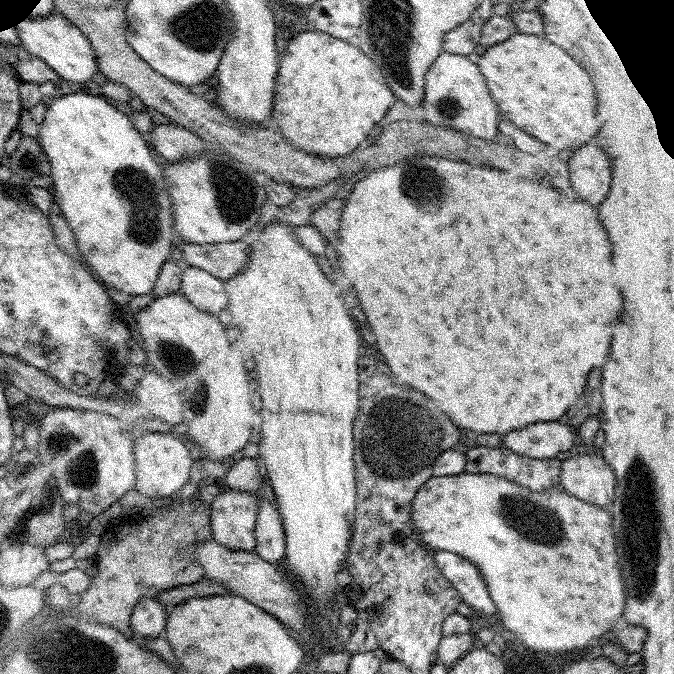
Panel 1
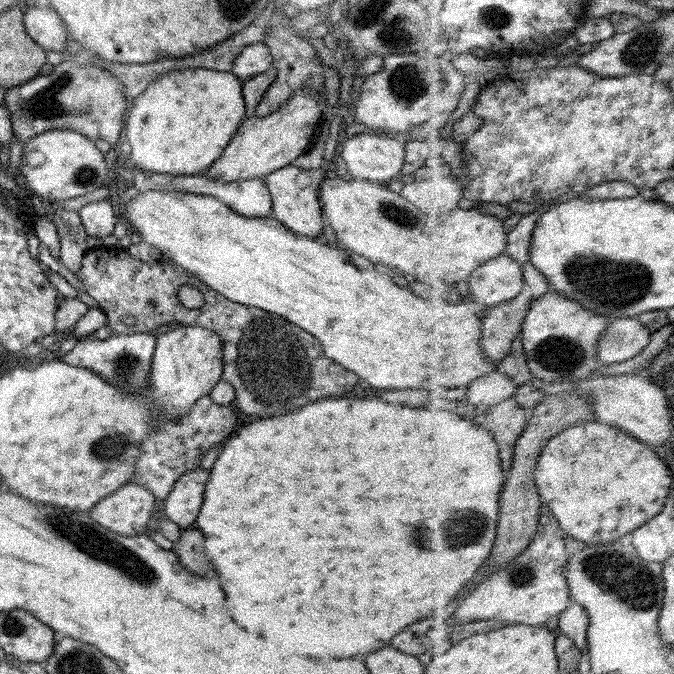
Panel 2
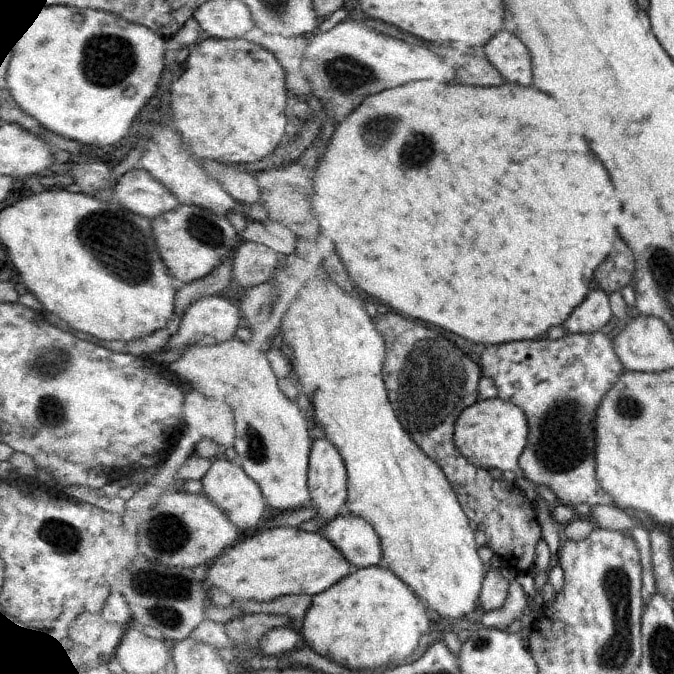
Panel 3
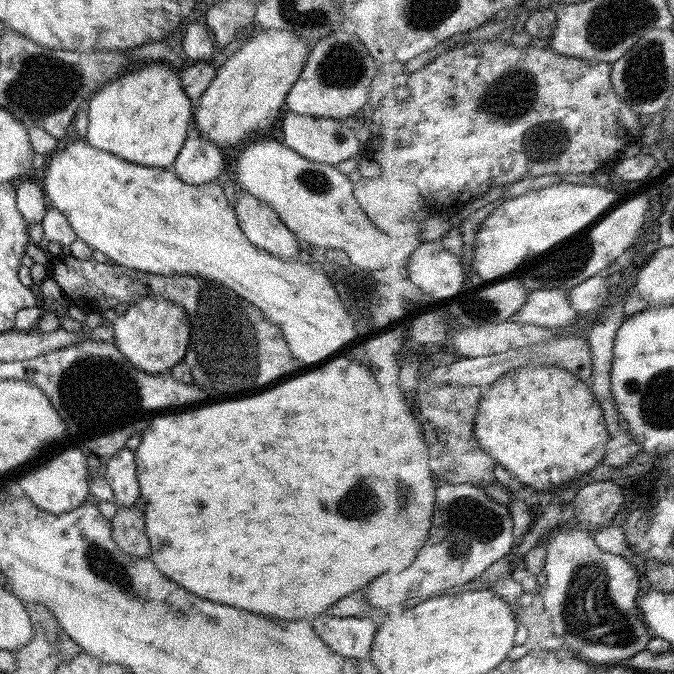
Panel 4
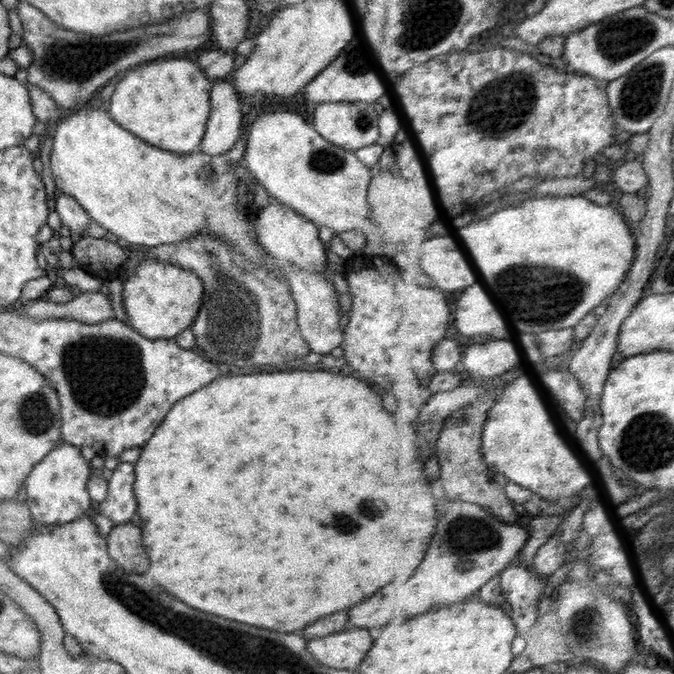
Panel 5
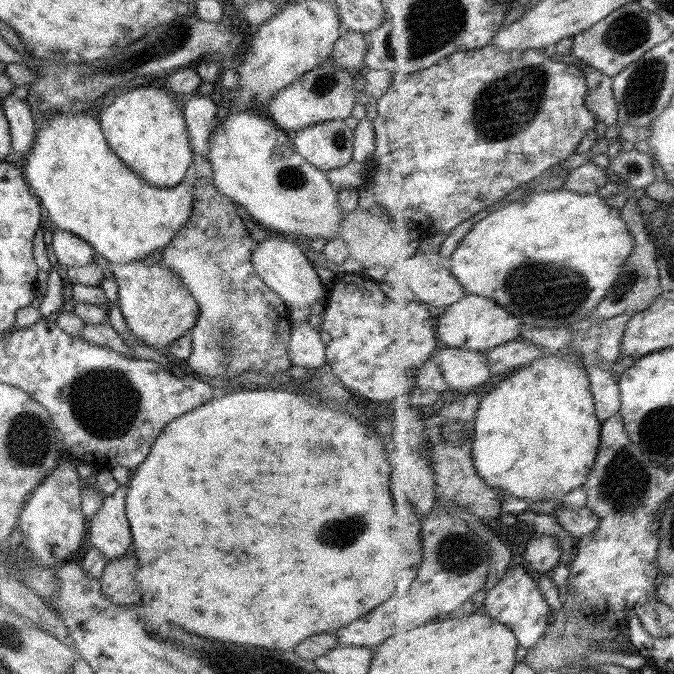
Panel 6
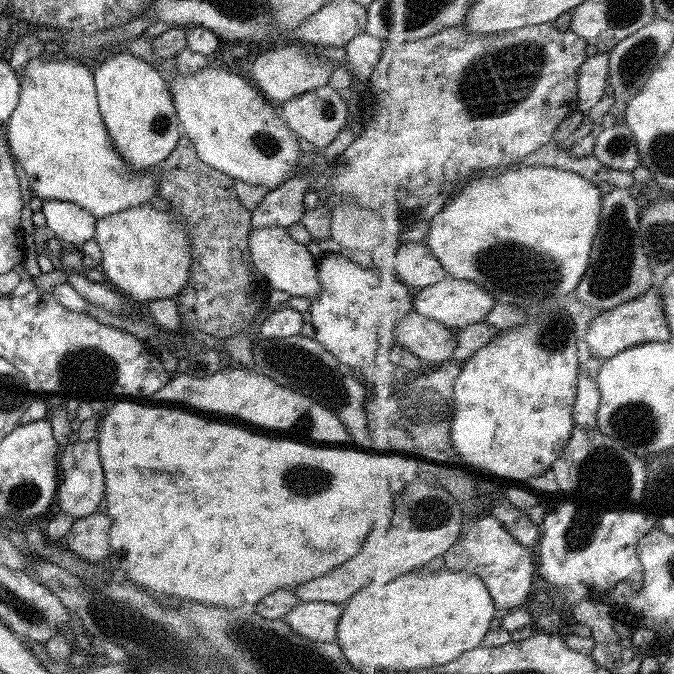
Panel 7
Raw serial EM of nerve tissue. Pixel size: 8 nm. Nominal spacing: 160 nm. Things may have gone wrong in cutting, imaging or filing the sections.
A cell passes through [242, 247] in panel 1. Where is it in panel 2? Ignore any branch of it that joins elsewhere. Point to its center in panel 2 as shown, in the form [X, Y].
[505, 324]

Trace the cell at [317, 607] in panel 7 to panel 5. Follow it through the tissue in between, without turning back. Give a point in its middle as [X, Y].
[345, 650]

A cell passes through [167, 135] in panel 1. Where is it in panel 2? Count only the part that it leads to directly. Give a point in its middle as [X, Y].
[626, 339]

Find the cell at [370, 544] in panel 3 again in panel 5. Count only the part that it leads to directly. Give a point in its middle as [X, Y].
[224, 129]

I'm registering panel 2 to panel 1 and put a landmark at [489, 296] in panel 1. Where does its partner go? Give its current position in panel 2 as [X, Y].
[347, 522]

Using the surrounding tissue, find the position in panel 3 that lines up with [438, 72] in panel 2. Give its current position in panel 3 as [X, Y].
[129, 518]

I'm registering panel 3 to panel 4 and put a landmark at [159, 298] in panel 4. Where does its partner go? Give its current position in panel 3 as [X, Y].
[457, 467]

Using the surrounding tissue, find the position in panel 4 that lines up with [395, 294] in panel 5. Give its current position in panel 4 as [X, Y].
[382, 305]

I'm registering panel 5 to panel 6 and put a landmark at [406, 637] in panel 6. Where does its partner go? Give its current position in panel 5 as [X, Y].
[404, 621]

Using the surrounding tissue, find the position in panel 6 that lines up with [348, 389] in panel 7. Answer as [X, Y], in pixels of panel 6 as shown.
[366, 411]

